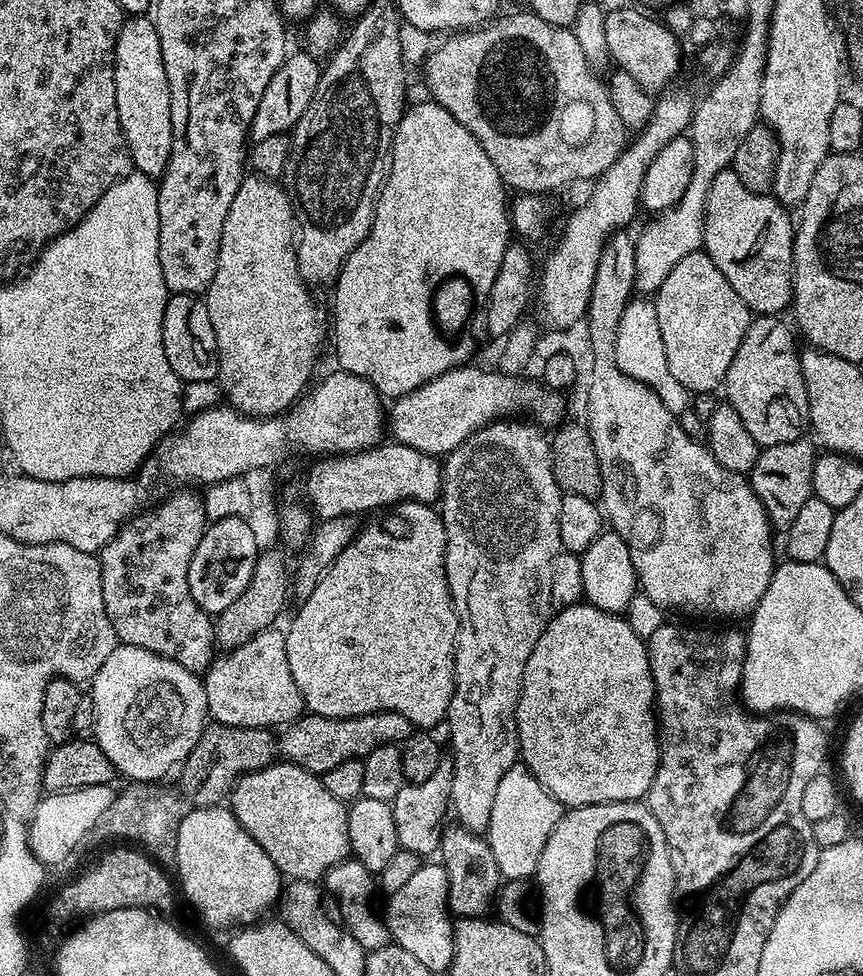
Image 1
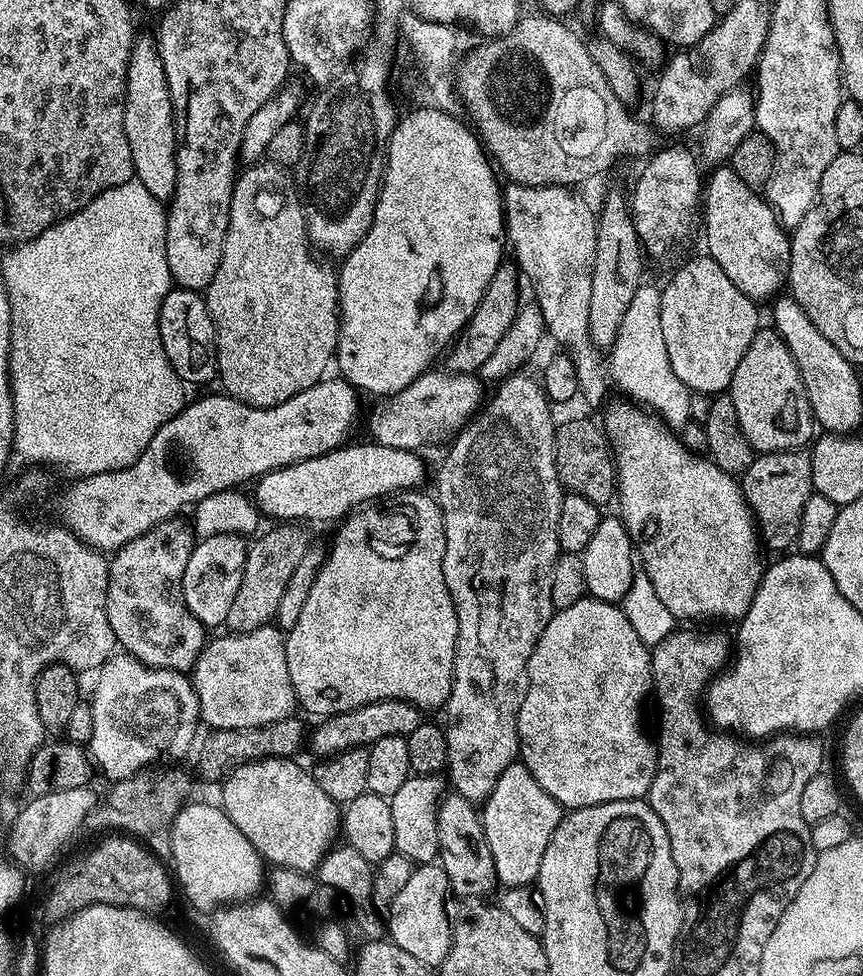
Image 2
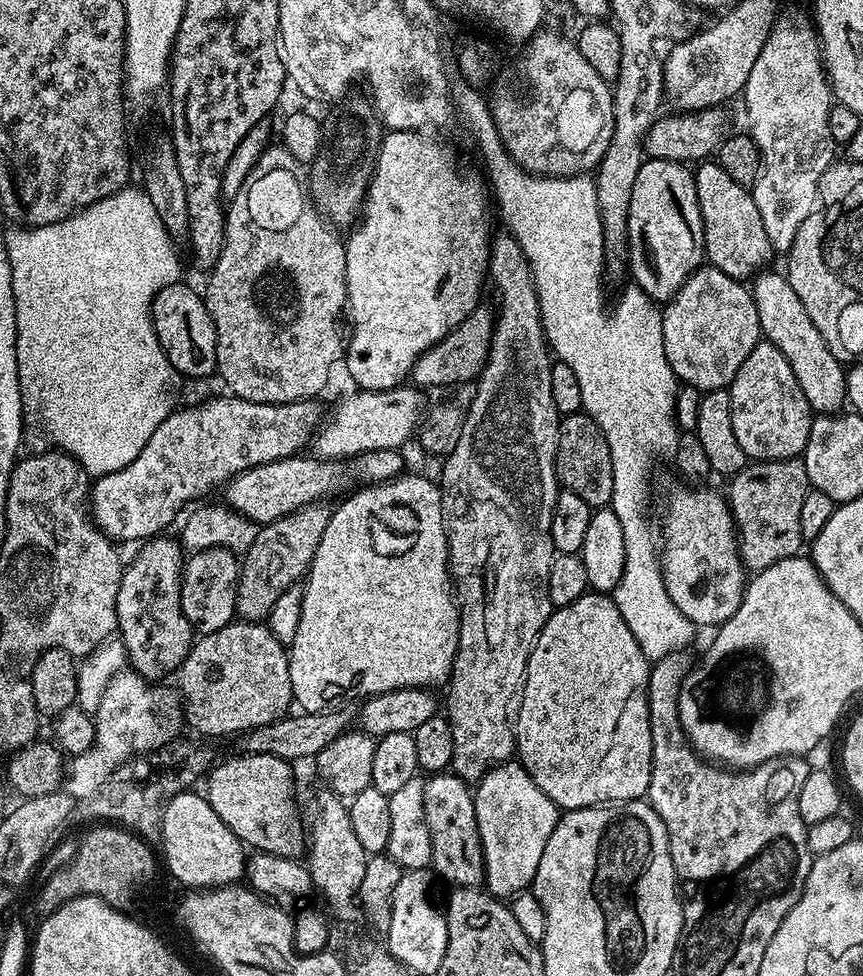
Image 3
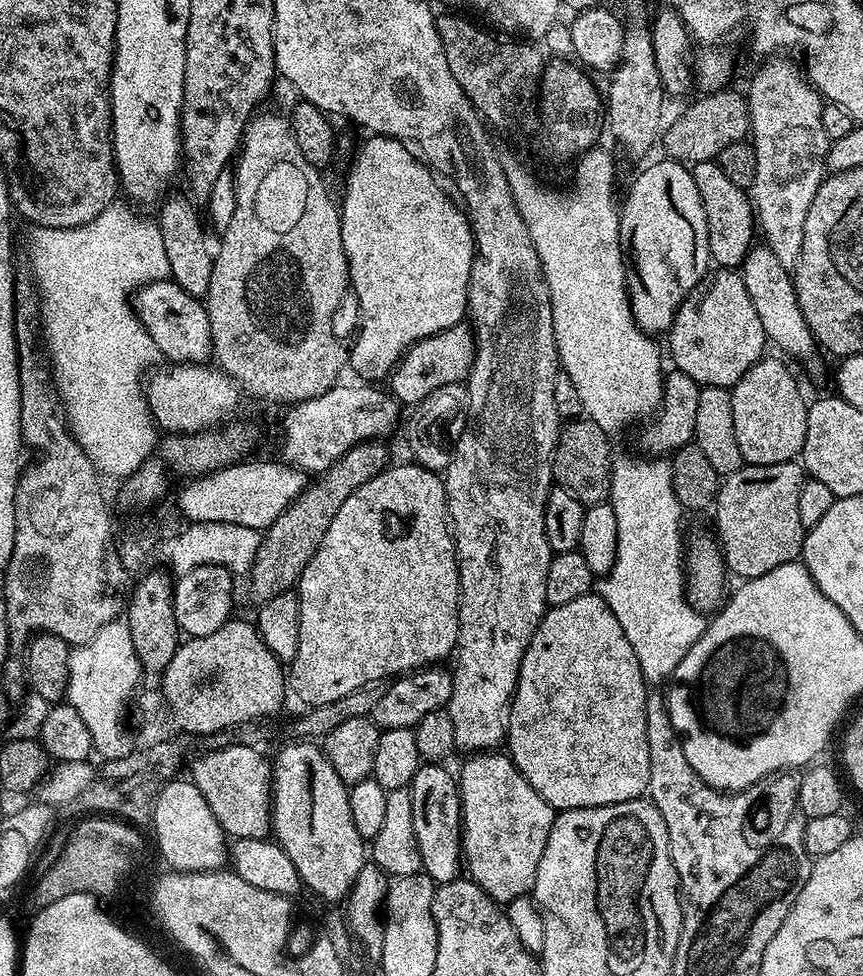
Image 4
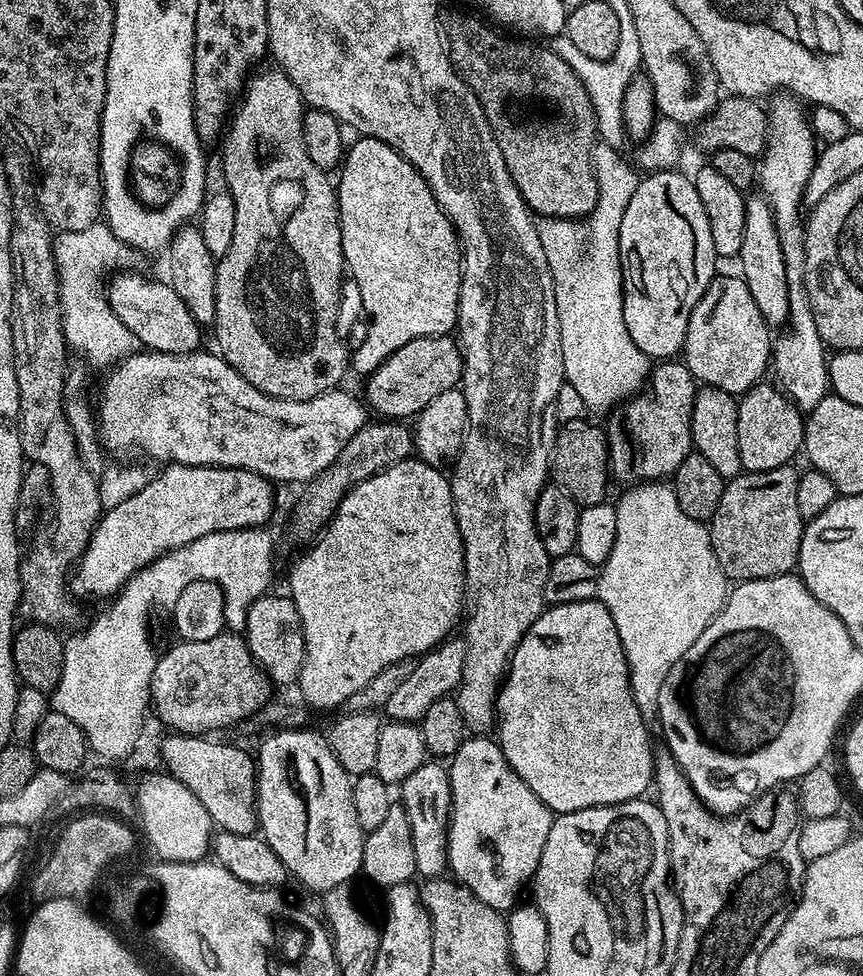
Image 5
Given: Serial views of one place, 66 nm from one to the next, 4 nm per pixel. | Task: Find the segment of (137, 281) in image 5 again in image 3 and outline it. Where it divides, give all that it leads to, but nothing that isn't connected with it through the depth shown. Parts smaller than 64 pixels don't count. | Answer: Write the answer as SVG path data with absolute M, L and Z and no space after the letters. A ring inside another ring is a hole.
M181 282L166 286L152 303L152 321L158 334L158 342L170 362L181 377L208 376L216 372L216 331L214 322L204 304L199 291L187 288Z

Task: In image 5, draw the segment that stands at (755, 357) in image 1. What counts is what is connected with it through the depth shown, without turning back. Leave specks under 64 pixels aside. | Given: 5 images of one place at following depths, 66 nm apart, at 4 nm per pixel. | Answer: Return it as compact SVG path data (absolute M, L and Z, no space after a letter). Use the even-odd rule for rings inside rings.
M759 382L739 397L738 458L745 472L774 470L783 464L792 464L804 446L802 412L788 399L775 383Z

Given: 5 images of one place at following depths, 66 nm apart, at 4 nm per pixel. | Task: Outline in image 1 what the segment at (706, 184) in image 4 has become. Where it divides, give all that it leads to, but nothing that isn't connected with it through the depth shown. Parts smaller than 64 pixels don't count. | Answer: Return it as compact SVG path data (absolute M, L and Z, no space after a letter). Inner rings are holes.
M731 167L724 168L722 174L718 174L718 178L714 178L714 182L710 182L710 194L706 198L703 251L707 252L708 257L714 262L714 266L718 266L718 270L722 270L726 282L730 282L730 286L734 286L734 291L738 293L738 298L742 298L742 302L746 302L748 309L756 314L780 314L783 313L783 308L785 311L792 302L792 255L794 254L796 233L794 231L793 217L791 220L788 217L788 212L789 209L781 204L774 195L746 190L746 186L742 186L742 181L738 179L738 174L734 174Z

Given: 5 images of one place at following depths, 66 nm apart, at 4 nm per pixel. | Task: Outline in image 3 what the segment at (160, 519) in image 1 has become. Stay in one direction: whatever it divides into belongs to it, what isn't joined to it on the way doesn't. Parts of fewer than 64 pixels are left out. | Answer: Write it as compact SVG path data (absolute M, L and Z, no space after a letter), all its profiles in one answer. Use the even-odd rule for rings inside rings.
M161 534L139 545L140 553L127 561L118 586L116 627L131 671L153 682L171 677L194 643L194 629L182 614L180 578L186 563L179 539Z

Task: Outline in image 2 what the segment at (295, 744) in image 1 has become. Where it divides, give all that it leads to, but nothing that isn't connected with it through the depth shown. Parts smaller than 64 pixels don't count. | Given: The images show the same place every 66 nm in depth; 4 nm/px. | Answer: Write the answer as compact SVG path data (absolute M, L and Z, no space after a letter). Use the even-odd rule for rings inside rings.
M379 700L366 706L358 706L354 710L340 712L319 721L316 729L310 732L310 748L316 758L333 756L342 750L362 748L378 742L378 738L407 738L422 723L421 709L406 700Z

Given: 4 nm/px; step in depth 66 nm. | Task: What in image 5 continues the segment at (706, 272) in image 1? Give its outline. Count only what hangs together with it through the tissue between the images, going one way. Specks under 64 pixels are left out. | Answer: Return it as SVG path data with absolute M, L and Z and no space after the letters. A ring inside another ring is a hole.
M717 275L692 308L682 363L701 385L733 394L746 393L761 381L764 367L769 367L774 340L771 335L768 337L768 332L770 325L762 318L743 276Z

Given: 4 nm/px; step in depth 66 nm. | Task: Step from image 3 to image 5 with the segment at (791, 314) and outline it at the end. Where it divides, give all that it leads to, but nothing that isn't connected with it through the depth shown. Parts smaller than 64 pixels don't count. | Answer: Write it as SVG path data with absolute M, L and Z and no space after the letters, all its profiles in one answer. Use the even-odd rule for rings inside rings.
M763 194L749 195L744 201L746 222L742 226L742 246L738 257L739 275L743 276L746 286L750 286L762 318L768 325L784 326L788 323L788 294L790 285L786 278L786 264L783 261L782 247L779 245L778 232L775 230L774 214L770 202Z

